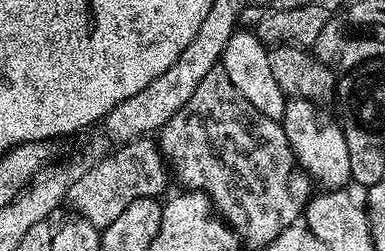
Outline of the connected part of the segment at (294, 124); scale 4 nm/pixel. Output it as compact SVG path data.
M295 97L285 102L285 110L280 122L291 143L295 159L303 167L314 186L322 190L345 189L352 182L351 158L347 152L347 139L343 135L338 118L324 113L322 106L305 97Z

